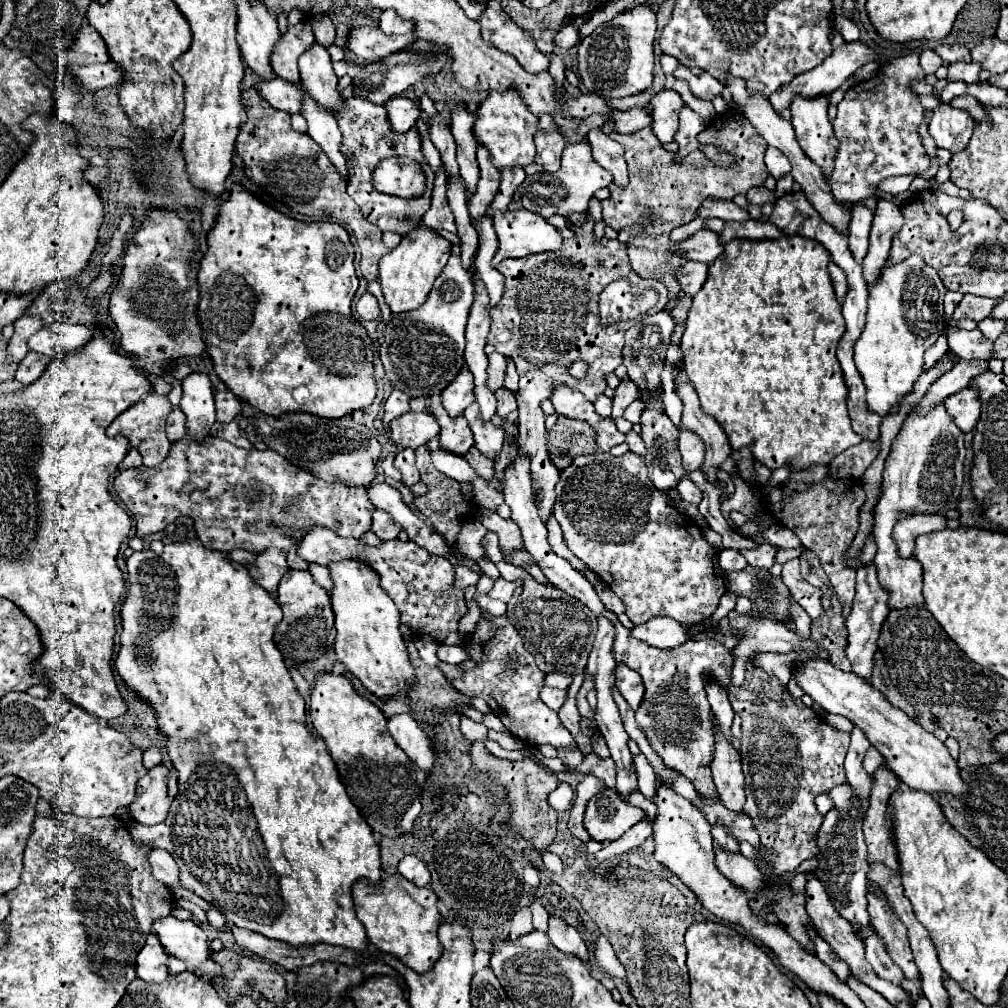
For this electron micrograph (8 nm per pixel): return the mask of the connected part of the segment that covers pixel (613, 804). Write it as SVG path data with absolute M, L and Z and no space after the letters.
M606 787L588 801L584 827L592 839L610 843L622 837L642 817L644 811L640 807L628 805L614 789Z

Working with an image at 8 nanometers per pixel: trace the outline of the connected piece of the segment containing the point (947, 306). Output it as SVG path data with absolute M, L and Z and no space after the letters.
M946 291L946 295L944 295L944 311L946 311L946 315L948 315L948 317L954 313L956 305L960 303L960 299L962 299L962 297L964 297L962 293L956 293L956 291Z

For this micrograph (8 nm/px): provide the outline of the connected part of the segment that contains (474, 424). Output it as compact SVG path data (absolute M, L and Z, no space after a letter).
M472 403L468 407L468 411L464 411L464 417L470 423L470 429L474 433L474 447L490 457L490 459L498 459L500 451L502 451L502 443L504 443L504 427L502 425L494 425L492 421L482 423L480 419L476 419L476 403Z

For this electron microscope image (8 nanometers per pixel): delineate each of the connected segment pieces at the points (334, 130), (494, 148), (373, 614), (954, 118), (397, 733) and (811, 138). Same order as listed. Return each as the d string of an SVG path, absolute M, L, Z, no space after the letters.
M308 93L304 97L302 115L308 121L308 135L322 147L322 151L334 163L338 173L344 179L348 179L348 157L340 151L342 133L340 133L336 117L330 111L324 111L324 107L316 107L316 103L312 103L312 99L308 99Z
M492 91L480 105L478 109L480 117L474 123L474 135L480 145L486 145L490 149L492 163L498 169L504 167L526 167L534 163L536 157L536 147L534 147L534 133L538 131L538 117L530 113L528 105L520 97L520 91Z
M346 559L346 561L338 561L338 563L330 563L330 577L332 577L332 591L330 591L330 601L332 601L332 609L336 615L336 657L338 661L346 667L346 671L350 671L354 677L360 679L360 683L374 693L380 699L394 699L398 697L402 691L406 693L410 689L410 681L414 681L414 669L408 661L408 653L406 653L406 645L404 645L404 637L400 633L400 613L396 603L392 603L392 599L386 595L386 591L380 587L380 579L378 573L364 561L360 559Z
M942 103L938 109L934 109L932 121L928 125L928 133L932 135L932 139L940 149L948 149L956 153L966 149L974 125L976 121L966 109L956 109L948 103Z
M408 713L392 715L388 719L388 731L396 739L396 743L404 749L404 753L412 761L416 761L416 765L422 771L428 773L432 769L434 757L432 757L430 741L428 741L426 733L418 727L418 723Z
M796 95L790 111L800 147L812 161L822 167L822 173L828 177L832 173L832 163L838 151L834 129L828 121L828 97Z

